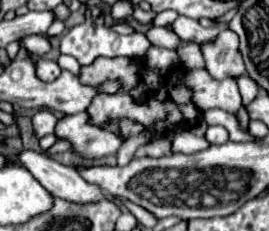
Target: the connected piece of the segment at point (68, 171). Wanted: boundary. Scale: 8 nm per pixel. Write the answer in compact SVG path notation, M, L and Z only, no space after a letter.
M24 150L18 156L18 162L28 168L34 178L56 198L74 204L96 204L104 200L100 186L86 182L72 166L64 166L46 154Z

